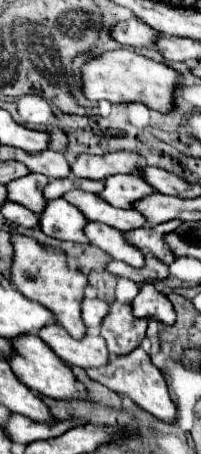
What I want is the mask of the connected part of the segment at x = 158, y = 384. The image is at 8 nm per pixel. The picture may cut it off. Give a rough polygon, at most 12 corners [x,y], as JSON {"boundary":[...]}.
{"boundary":[[145,350],[111,356],[87,376],[165,422],[177,408]]}

